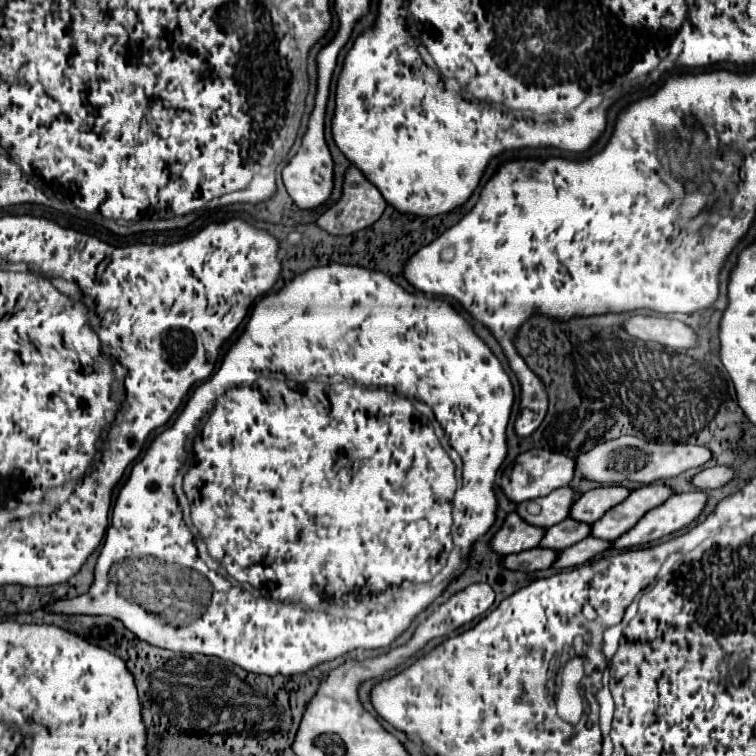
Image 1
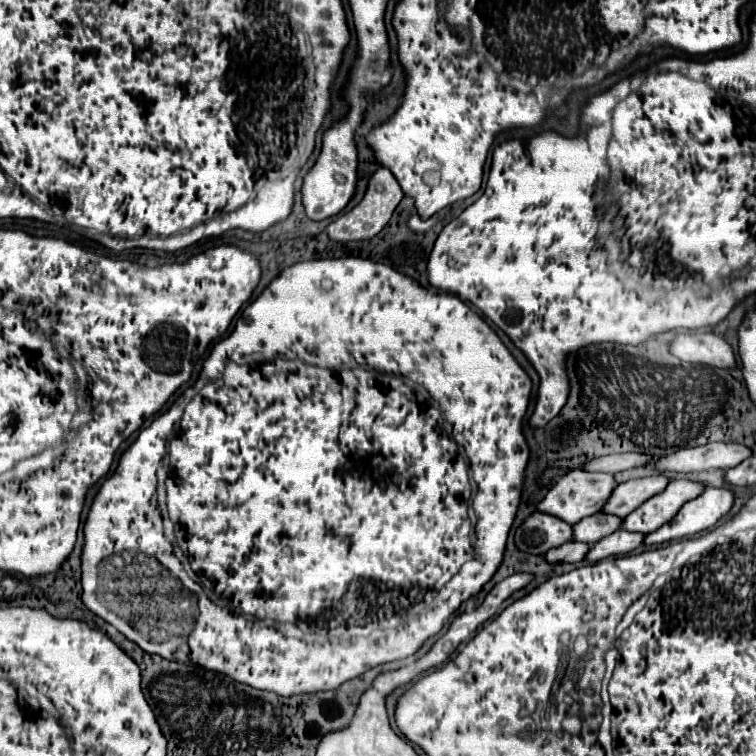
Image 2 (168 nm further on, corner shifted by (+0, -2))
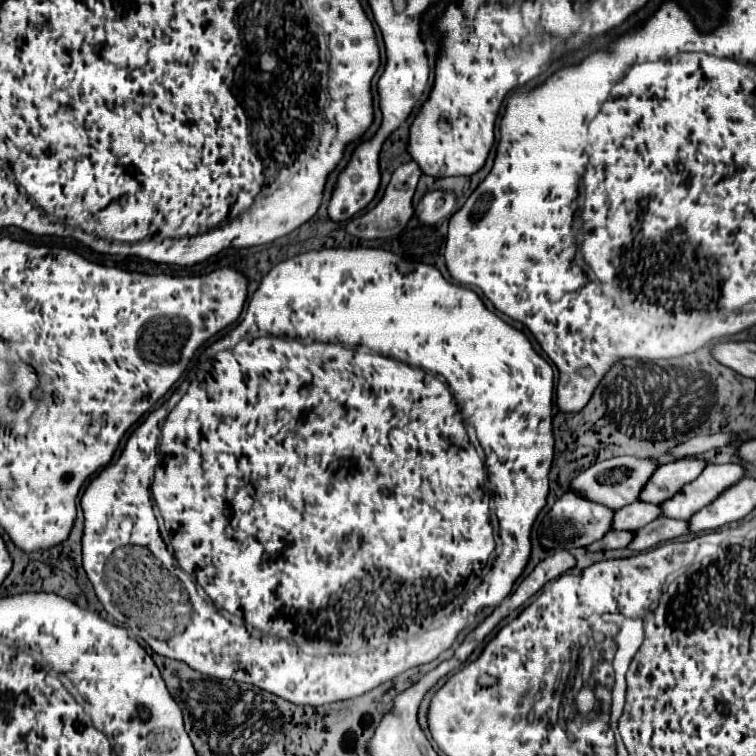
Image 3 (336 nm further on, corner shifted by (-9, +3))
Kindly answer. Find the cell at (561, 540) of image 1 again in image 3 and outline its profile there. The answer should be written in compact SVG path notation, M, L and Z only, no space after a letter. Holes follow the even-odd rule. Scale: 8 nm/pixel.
M635 501L635 503L625 505L625 507L615 511L611 529L617 529L617 531L635 531L635 529L645 527L647 523L651 523L659 515L661 515L659 505L649 505L649 503Z

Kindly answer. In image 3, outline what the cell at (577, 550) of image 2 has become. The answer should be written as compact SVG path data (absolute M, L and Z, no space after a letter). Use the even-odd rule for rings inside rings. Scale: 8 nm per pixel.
M609 531L601 541L587 545L587 551L607 551L607 549L623 549L633 539L631 531Z

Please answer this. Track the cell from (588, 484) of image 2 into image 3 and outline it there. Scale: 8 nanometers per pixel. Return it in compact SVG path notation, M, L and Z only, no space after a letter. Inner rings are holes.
M613 457L613 459L605 459L599 461L595 465L591 465L589 469L581 471L569 485L569 491L589 497L589 501L597 501L599 505L605 505L613 511L637 501L639 491L643 489L643 485L647 483L647 479L653 475L653 471L657 469L657 465L649 459L635 459L635 457Z

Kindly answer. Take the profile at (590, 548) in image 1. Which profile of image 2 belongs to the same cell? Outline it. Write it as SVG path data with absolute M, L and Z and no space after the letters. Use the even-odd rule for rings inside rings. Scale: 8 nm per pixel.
M618 530L616 534L610 534L608 538L602 538L600 542L592 544L592 550L588 552L588 562L598 562L608 556L624 556L634 552L644 544L644 534Z

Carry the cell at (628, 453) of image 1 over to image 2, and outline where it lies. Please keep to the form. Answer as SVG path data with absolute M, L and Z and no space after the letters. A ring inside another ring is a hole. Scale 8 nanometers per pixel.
M714 442L708 446L678 450L670 456L662 456L656 464L658 470L672 470L672 472L704 472L704 470L728 470L744 462L752 456L752 450L744 444L734 442Z

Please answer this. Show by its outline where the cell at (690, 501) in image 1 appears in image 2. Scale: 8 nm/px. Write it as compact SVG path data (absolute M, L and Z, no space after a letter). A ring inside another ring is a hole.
M708 488L694 502L686 502L684 508L676 514L676 518L664 524L660 530L646 534L644 544L664 544L670 540L678 540L684 536L698 534L702 530L712 528L722 516L730 512L734 506L734 494L728 488Z

